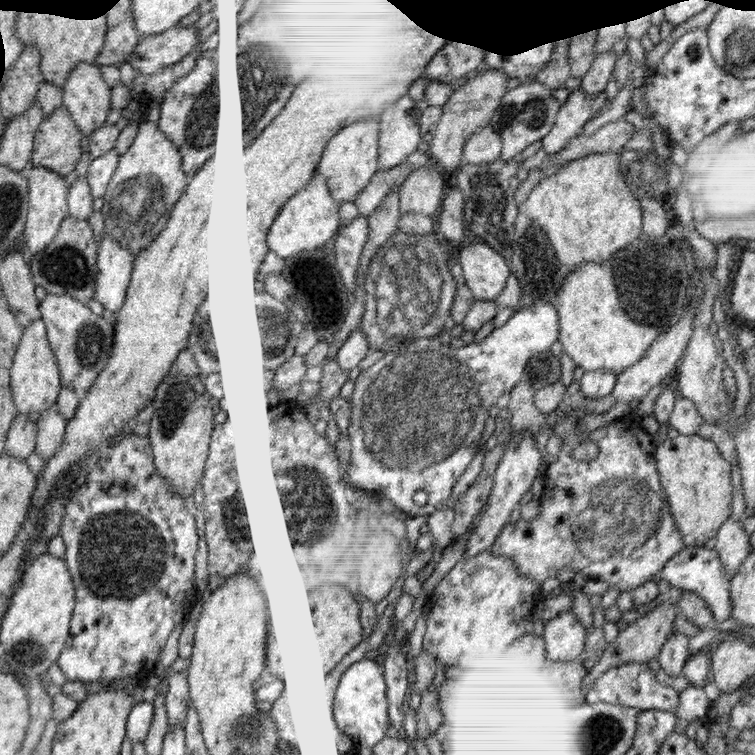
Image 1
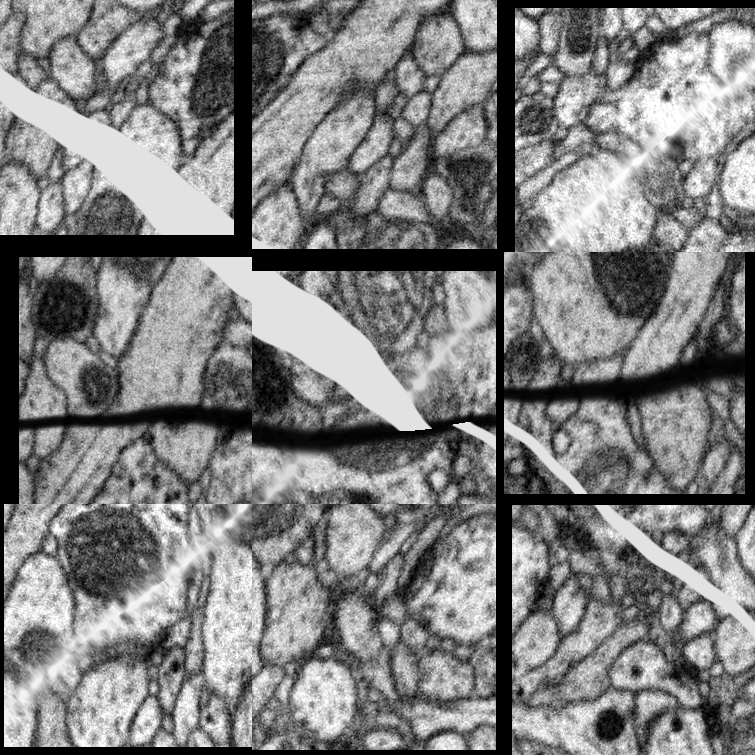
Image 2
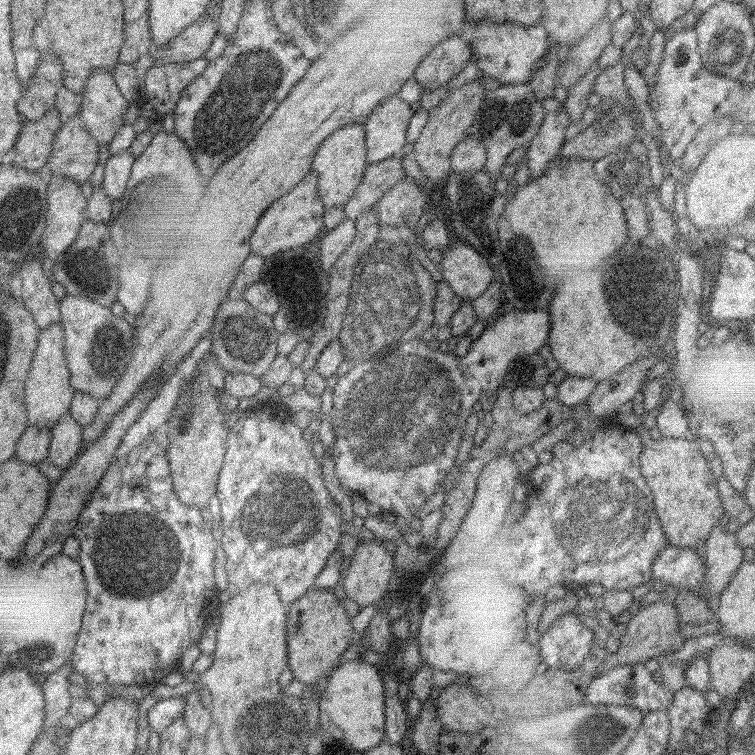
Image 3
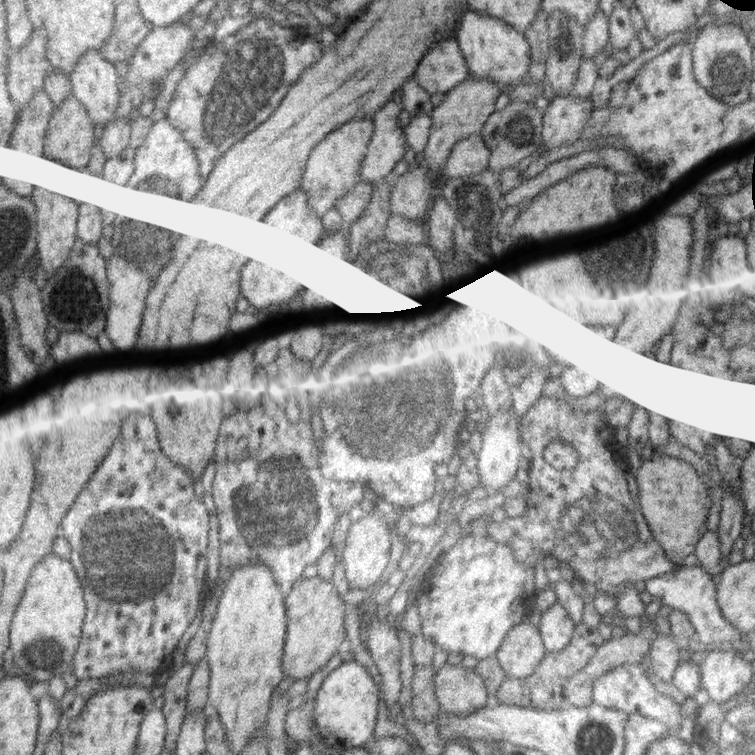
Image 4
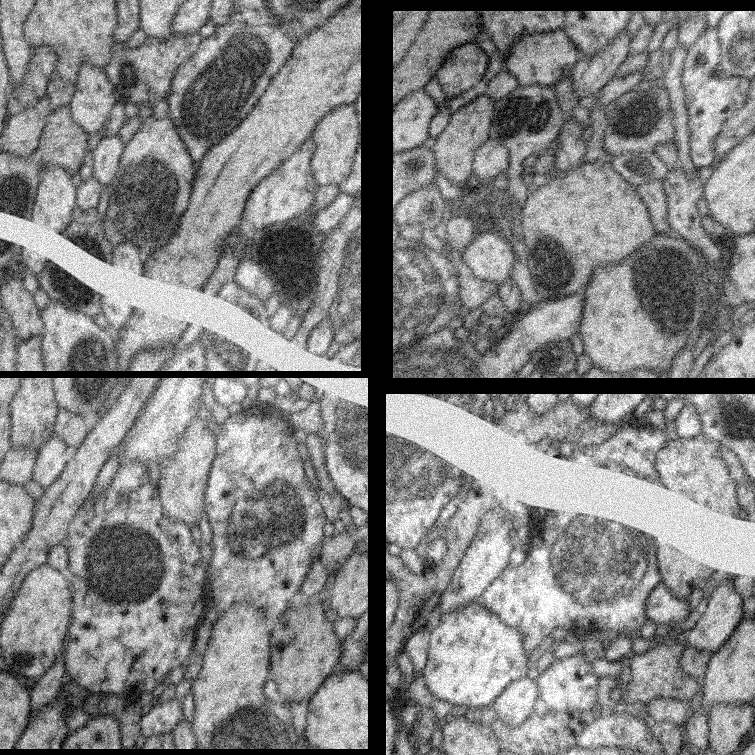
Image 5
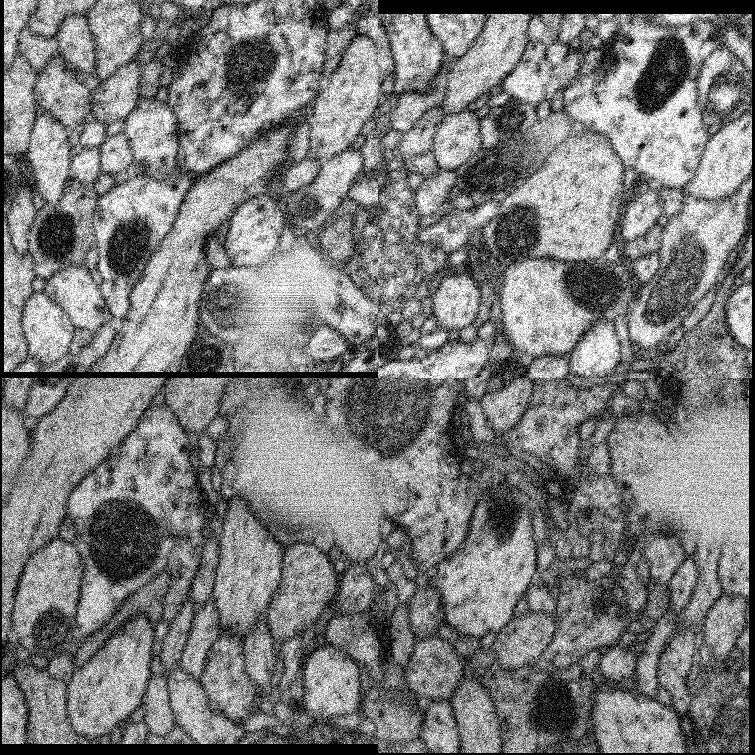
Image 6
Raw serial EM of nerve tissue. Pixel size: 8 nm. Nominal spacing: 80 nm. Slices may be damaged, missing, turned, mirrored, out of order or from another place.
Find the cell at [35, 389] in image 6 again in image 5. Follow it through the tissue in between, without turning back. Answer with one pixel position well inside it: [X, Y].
[52, 458]

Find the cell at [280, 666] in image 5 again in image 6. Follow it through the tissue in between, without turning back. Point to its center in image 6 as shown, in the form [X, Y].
[309, 584]

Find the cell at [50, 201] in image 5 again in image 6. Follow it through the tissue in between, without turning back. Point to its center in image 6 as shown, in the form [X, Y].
[49, 153]

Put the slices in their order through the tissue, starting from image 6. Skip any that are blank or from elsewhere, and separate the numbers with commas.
6, 2, 4, 1, 3, 5

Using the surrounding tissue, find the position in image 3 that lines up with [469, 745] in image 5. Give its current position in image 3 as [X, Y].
[465, 718]

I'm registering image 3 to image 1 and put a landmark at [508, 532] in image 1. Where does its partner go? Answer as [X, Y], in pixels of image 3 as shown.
[497, 533]

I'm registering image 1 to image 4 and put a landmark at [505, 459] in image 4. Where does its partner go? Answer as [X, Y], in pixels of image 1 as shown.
[525, 463]

